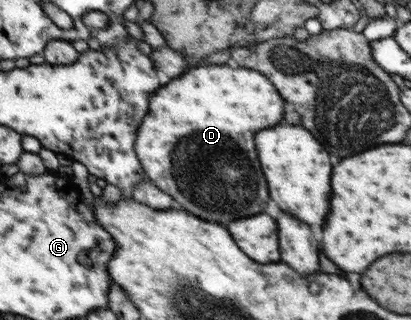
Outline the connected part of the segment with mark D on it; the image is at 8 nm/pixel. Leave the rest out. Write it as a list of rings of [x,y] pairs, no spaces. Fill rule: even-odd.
[[[198,66],[192,68],[188,72],[184,72],[178,78],[172,78],[168,82],[168,86],[158,88],[158,92],[154,92],[154,98],[150,98],[150,114],[144,116],[142,126],[138,128],[138,138],[134,140],[134,150],[138,152],[138,162],[141,163],[142,170],[145,171],[148,179],[154,183],[162,192],[168,193],[173,200],[176,200],[186,212],[190,214],[198,214],[198,218],[206,220],[206,222],[218,222],[218,224],[228,224],[232,220],[240,220],[240,218],[248,218],[252,214],[264,212],[266,210],[266,182],[264,176],[260,172],[260,166],[256,162],[256,152],[254,152],[254,134],[262,128],[270,128],[274,124],[280,122],[282,118],[282,100],[277,92],[277,88],[272,88],[273,83],[270,84],[262,74],[254,72],[254,70],[246,70],[246,68],[230,68],[230,66]]]

